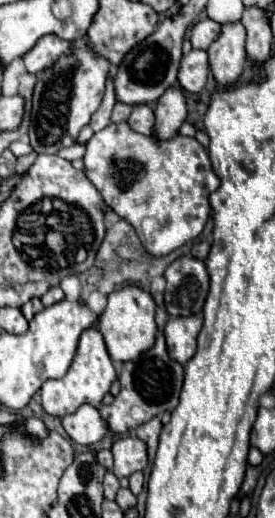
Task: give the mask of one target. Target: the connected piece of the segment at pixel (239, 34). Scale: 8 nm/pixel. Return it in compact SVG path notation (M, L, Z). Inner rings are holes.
M241 22L223 24L223 34L209 46L211 72L221 86L233 86L245 66L245 28Z

